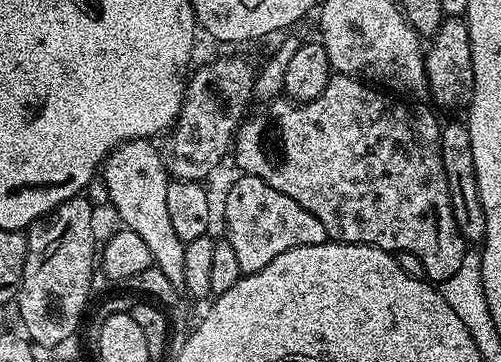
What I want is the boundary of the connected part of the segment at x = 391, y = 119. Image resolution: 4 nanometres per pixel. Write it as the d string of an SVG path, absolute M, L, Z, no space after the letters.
M336 74L322 96L309 102L297 104L284 96L273 98L261 105L256 115L240 123L234 155L243 173L266 180L270 188L278 188L278 192L314 212L329 239L377 246L389 252L410 252L422 260L427 281L439 284L458 272L466 253L450 204L446 168L442 168L442 122L424 106L407 106L387 96L392 97L361 79Z

